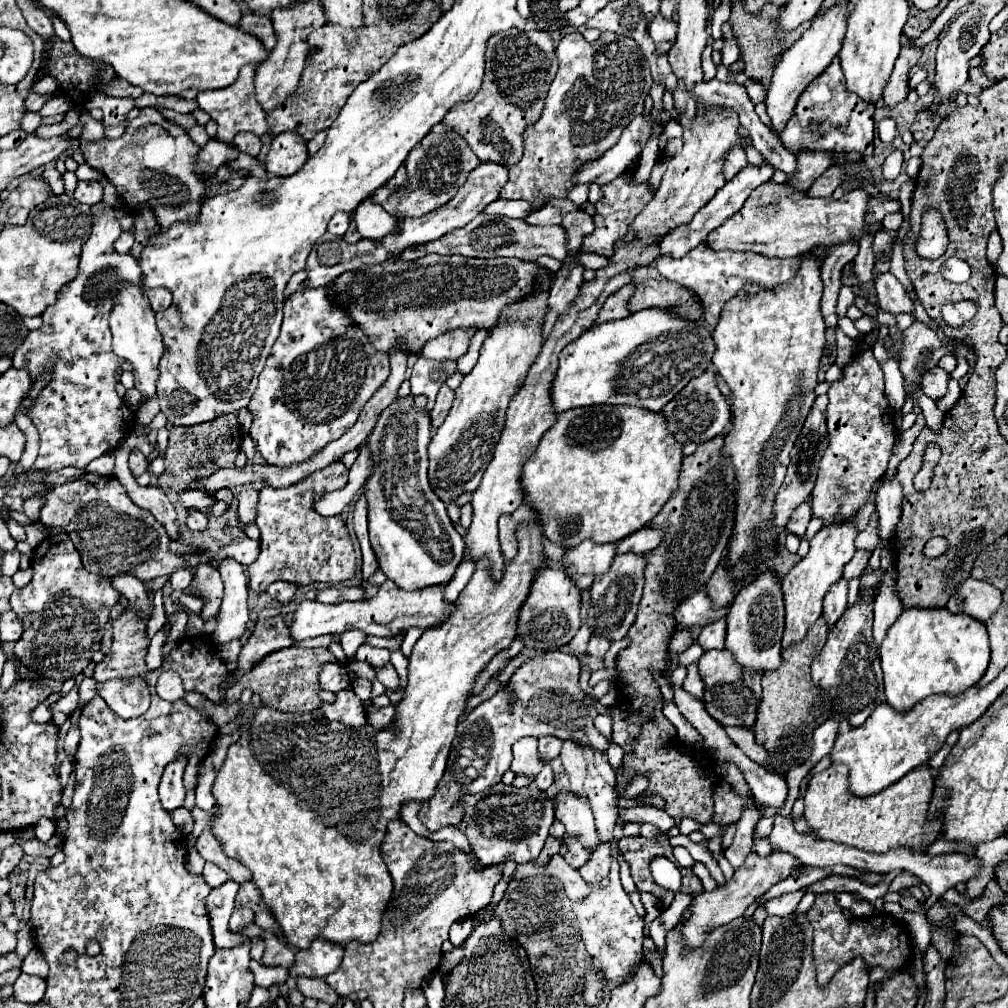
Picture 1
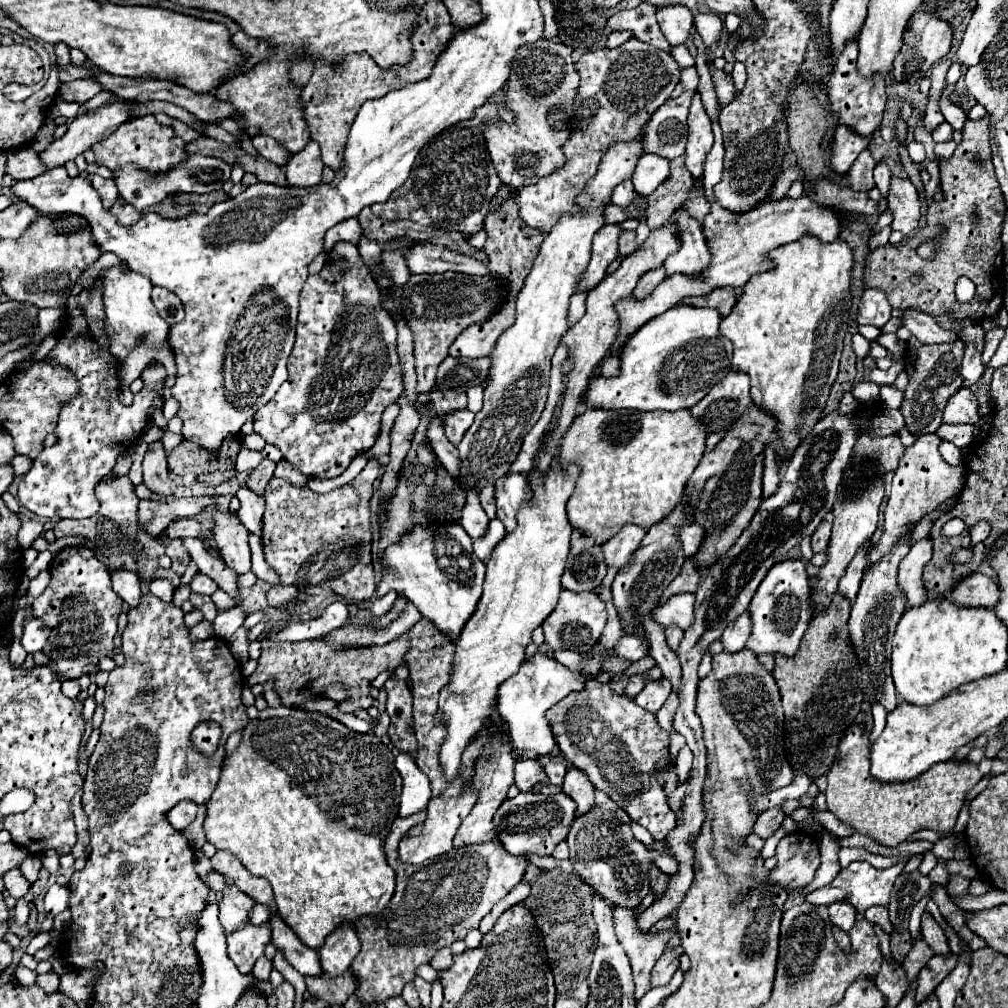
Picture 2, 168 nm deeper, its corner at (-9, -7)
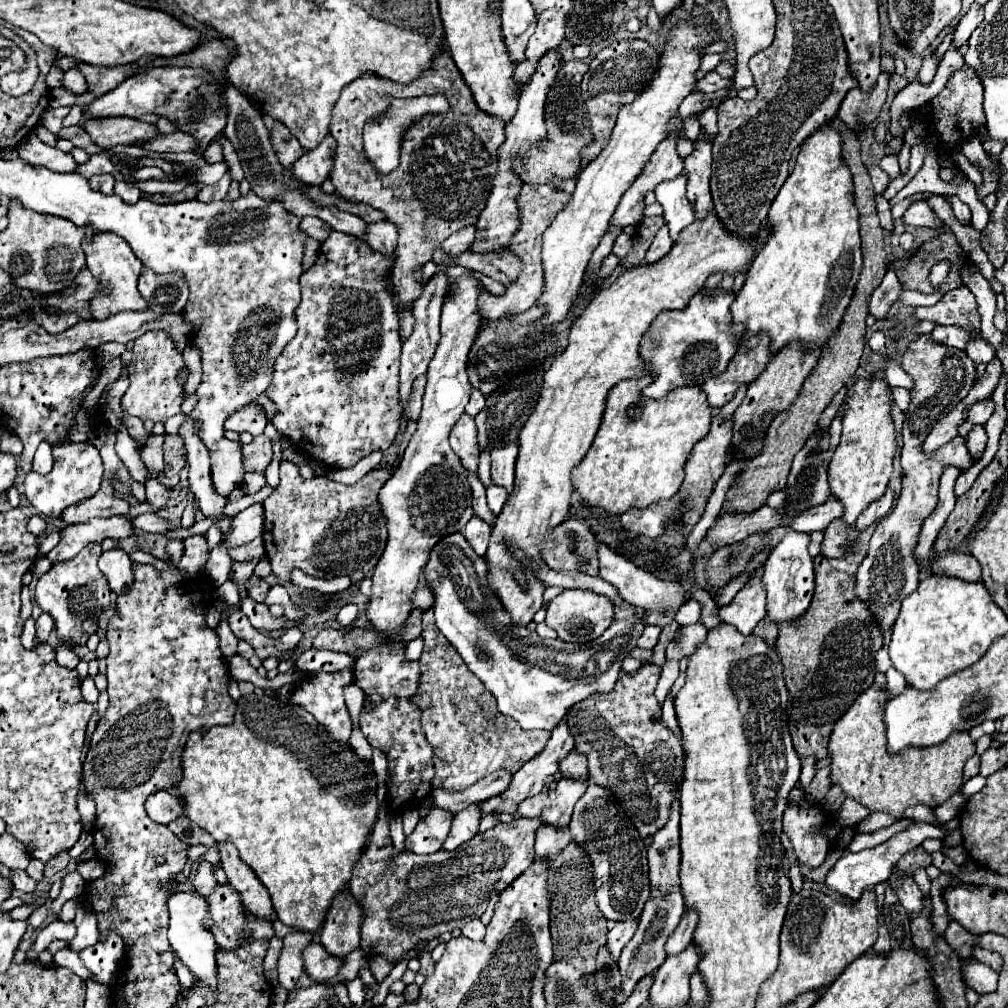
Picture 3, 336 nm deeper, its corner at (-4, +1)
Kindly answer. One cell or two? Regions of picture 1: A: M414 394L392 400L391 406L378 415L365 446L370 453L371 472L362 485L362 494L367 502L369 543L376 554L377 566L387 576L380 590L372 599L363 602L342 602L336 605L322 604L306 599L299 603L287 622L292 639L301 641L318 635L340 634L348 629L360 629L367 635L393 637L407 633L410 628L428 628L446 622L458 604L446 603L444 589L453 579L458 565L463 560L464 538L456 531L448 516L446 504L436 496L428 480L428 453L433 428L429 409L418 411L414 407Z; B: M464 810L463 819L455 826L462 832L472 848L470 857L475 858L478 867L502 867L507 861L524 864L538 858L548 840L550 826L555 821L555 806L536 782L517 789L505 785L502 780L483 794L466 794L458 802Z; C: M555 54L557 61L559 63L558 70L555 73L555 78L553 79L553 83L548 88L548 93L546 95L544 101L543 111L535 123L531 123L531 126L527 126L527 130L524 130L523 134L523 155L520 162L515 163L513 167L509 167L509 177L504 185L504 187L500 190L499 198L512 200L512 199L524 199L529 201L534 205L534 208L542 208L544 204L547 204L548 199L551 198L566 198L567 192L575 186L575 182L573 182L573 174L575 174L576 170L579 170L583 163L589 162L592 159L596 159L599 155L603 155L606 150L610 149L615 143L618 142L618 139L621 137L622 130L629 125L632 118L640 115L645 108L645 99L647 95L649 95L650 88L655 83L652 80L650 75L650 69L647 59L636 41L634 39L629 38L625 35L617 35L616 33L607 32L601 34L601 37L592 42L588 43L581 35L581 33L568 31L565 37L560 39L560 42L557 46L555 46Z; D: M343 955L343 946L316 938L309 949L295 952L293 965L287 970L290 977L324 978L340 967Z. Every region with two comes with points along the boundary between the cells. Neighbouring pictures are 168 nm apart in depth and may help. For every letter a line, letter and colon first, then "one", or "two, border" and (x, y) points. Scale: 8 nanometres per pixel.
A: two, border (387, 580), (391, 580), (402, 588), (446, 584)
B: one
C: one
D: one

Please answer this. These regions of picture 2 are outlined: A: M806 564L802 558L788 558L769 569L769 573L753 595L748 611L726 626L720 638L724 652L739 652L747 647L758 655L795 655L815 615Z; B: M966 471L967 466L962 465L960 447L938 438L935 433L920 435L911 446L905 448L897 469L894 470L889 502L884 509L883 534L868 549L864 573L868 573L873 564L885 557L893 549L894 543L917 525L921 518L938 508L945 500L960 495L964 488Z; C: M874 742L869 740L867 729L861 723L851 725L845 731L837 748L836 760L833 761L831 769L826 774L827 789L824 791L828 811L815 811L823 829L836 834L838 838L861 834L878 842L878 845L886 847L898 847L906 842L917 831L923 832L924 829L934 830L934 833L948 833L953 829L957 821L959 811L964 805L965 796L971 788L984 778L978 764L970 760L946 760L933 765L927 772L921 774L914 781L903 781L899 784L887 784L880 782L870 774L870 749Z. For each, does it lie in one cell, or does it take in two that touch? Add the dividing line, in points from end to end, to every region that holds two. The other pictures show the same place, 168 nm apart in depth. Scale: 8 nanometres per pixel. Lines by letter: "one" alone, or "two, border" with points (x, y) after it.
A: two, border (749, 611), (752, 626), (746, 639), (746, 646)
B: two, border (942, 440), (938, 449), (940, 455), (951, 465), (961, 465)
C: two, border (828, 811), (841, 821), (854, 832)

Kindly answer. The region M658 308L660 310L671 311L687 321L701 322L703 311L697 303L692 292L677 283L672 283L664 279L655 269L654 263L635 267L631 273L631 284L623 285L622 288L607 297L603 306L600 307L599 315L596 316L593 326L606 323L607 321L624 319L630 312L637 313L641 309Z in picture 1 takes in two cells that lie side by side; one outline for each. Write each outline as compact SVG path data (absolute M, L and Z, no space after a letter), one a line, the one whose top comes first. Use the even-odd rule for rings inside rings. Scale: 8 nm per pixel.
M654 263L635 267L631 273L631 284L634 294L627 302L628 311L637 313L641 309L658 308L671 311L687 321L703 320L703 311L692 292L664 279Z
M632 284L623 285L622 288L607 297L603 306L600 307L599 315L596 316L593 326L606 323L607 321L624 319L631 311L627 309L629 297L634 294Z

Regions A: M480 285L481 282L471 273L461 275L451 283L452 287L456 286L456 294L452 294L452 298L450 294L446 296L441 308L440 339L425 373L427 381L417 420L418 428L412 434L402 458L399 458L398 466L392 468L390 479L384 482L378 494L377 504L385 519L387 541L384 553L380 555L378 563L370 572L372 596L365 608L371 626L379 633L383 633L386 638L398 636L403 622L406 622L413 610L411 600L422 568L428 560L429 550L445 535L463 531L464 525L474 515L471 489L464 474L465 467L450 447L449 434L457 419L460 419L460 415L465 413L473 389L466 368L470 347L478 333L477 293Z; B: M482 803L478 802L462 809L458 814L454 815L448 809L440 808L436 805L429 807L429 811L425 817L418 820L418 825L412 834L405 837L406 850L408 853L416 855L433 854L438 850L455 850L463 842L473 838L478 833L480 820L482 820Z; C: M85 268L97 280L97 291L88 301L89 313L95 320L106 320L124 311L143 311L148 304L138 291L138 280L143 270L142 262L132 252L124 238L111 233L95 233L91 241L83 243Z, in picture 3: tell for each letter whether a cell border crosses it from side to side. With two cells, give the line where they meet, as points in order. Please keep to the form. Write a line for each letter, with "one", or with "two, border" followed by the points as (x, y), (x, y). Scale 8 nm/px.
A: one
B: two, border (454, 815), (451, 819), (447, 836), (441, 845), (442, 848)
C: one

